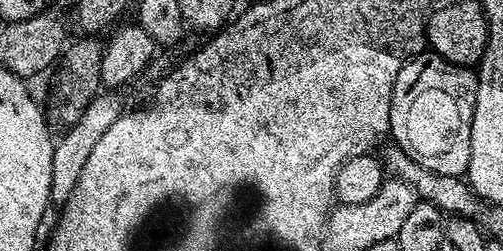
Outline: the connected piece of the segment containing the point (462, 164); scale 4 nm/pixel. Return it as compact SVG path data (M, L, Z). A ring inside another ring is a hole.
M422 51L410 57L395 79L389 110L389 132L397 146L416 159L423 167L441 177L461 177L469 168L471 159L471 123L475 115L477 74L472 68L456 65L438 53Z

